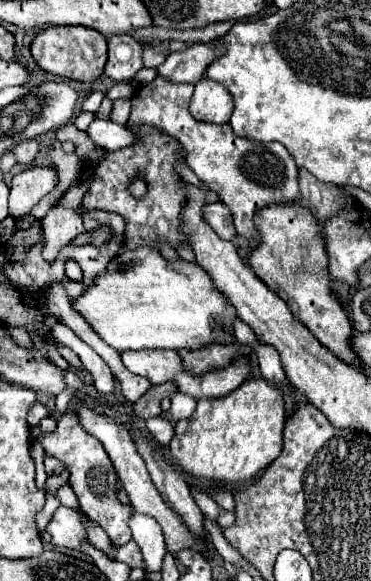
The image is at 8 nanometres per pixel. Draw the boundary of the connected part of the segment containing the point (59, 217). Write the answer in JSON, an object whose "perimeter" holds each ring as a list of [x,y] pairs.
{"perimeter":[[[81,183],[77,187],[67,189],[65,199],[61,205],[53,207],[47,217],[41,221],[43,223],[43,259],[47,263],[53,263],[57,259],[57,253],[63,245],[67,245],[73,237],[83,233],[83,223],[81,217],[75,213],[79,205],[79,197],[87,191],[87,185]]]}

